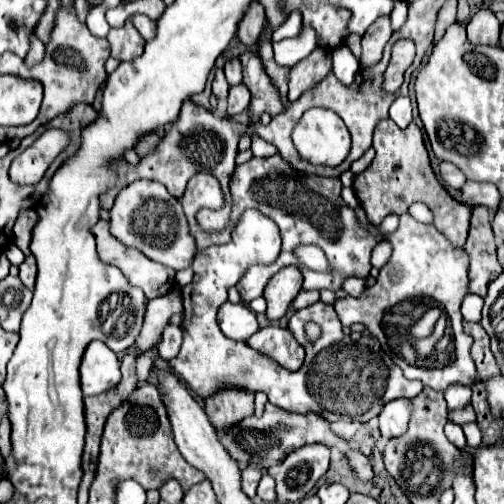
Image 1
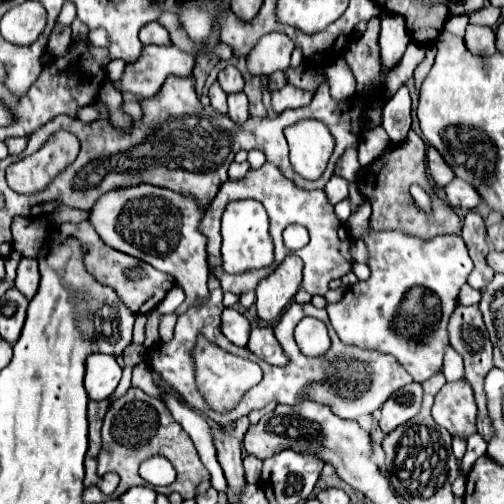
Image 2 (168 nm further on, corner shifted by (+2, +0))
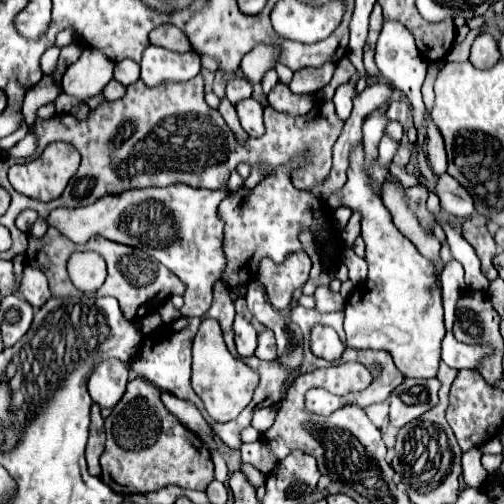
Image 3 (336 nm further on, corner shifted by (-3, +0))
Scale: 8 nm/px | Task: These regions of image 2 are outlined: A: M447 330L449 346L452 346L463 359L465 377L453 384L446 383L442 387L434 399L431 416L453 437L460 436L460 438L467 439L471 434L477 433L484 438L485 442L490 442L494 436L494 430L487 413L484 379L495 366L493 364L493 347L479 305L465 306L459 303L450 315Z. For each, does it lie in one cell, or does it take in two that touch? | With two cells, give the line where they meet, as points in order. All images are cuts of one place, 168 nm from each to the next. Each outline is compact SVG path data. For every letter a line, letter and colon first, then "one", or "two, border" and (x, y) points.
A: two, border (465, 378), (475, 401), (475, 427), (477, 432)

